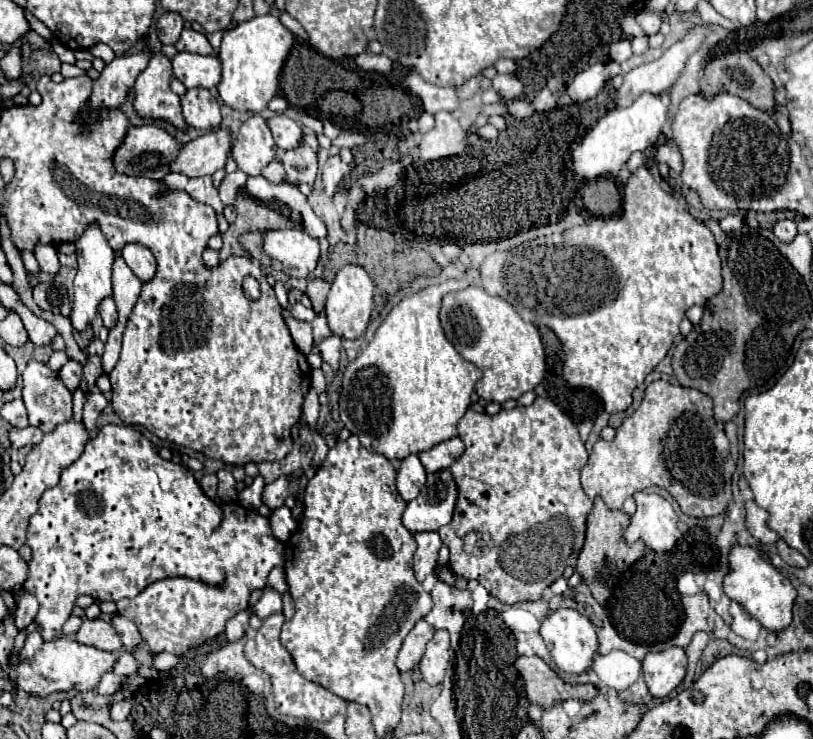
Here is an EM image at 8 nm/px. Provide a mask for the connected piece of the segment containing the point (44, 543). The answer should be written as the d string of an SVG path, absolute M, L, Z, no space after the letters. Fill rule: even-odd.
M106 424L86 444L82 456L60 474L58 486L42 494L38 514L34 514L28 524L26 544L32 548L32 560L28 564L30 572L24 588L40 602L36 622L40 624L44 640L62 636L62 626L80 594L118 602L120 598L136 598L146 586L164 578L186 576L206 584L220 584L224 580L224 566L206 542L214 526L220 524L220 506L204 496L192 472L172 480L170 492L164 492L154 470L154 466L162 464L166 462L142 432L132 426Z

